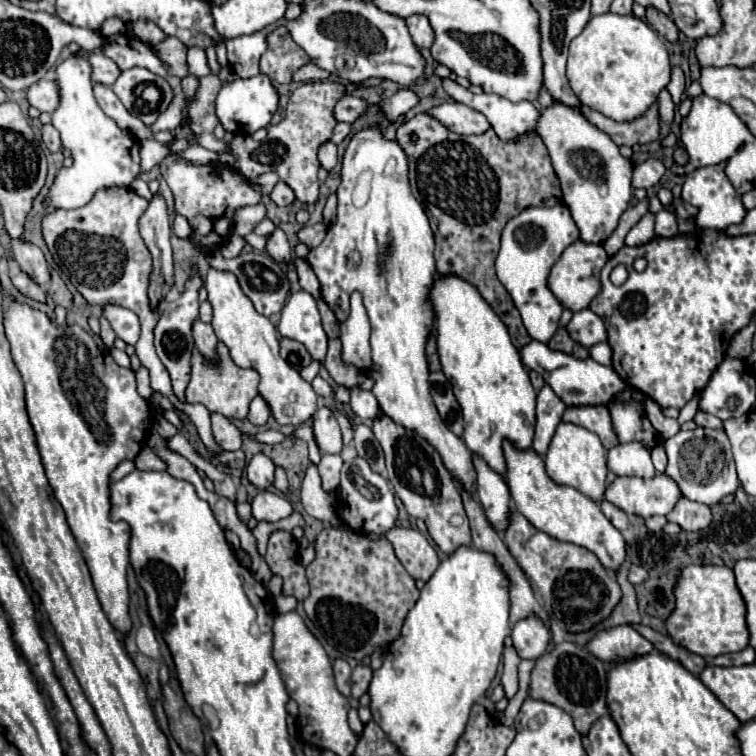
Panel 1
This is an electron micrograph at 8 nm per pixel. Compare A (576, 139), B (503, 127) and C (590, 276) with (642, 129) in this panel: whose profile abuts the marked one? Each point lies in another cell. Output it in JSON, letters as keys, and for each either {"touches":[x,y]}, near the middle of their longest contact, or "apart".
{"A":{"touches":[597,127]},"B":"apart","C":"apart"}

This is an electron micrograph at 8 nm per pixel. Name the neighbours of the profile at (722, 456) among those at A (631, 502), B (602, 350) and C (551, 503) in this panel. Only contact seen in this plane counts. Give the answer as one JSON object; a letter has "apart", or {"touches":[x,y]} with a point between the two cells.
{"A":{"touches":[675,483]},"B":"apart","C":"apart"}

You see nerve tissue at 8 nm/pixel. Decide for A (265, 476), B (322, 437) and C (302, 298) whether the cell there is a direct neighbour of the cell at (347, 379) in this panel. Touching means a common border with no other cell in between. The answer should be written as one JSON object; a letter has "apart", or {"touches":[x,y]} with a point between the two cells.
{"A":"apart","B":"apart","C":{"touches":[326,352]}}

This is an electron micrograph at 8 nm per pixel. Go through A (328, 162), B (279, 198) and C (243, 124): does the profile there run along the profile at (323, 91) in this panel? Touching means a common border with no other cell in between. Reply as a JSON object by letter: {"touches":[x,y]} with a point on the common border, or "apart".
{"A":{"touches":[317,152]},"B":{"touches":[289,187]},"C":{"touches":[243,134]}}

